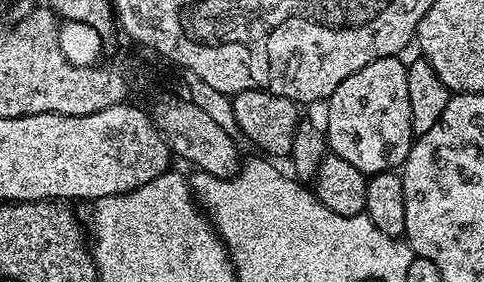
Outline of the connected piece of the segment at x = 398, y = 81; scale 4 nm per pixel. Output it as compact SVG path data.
M387 56L362 66L346 78L326 101L326 144L331 155L345 159L366 177L399 169L412 149L410 89L406 87L408 64L400 56Z

